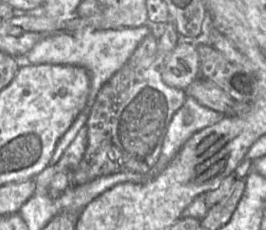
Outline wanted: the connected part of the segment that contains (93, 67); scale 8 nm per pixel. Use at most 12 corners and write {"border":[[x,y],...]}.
{"border":[[148,24],[86,27],[48,36],[27,52],[32,65],[87,70],[83,110],[58,140],[55,165],[86,124],[101,87],[128,61]]}

